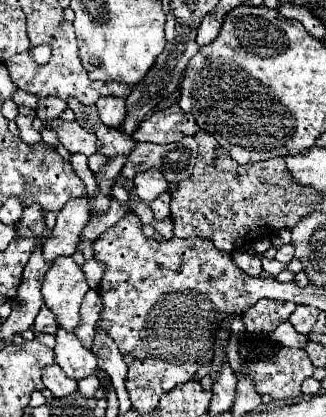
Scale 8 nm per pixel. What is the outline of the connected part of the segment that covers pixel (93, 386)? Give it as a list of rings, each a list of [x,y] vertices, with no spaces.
[[[97,376],[81,378],[81,380],[77,382],[77,392],[79,392],[81,396],[85,396],[85,398],[93,398],[99,386],[101,386],[101,382],[99,382],[99,378],[97,378]]]

